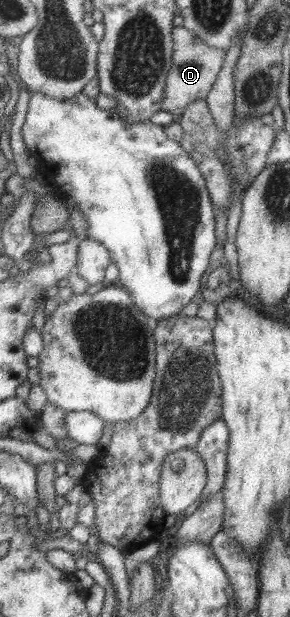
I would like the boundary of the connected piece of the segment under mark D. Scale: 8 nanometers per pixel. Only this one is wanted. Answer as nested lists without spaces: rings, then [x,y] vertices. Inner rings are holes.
[[[177,26],[172,31],[172,62],[163,88],[161,110],[170,112],[175,117],[181,115],[184,108],[194,100],[205,99],[211,86],[221,71],[226,50],[211,48],[184,27]]]

